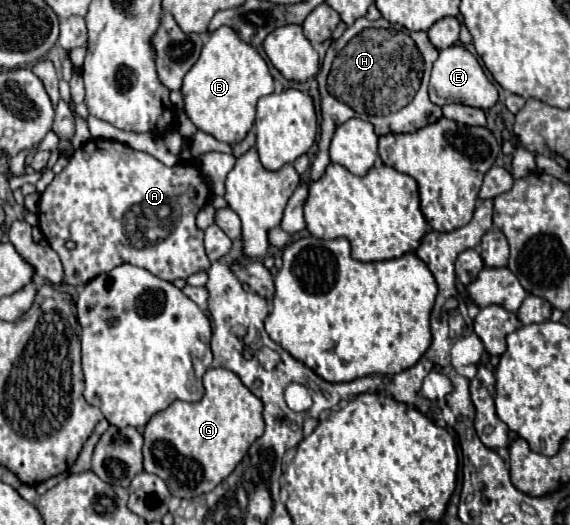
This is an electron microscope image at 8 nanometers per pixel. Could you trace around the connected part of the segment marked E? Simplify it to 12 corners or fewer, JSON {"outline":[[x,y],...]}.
{"outline":[[463,45],[439,51],[429,99],[487,111],[497,87]]}

